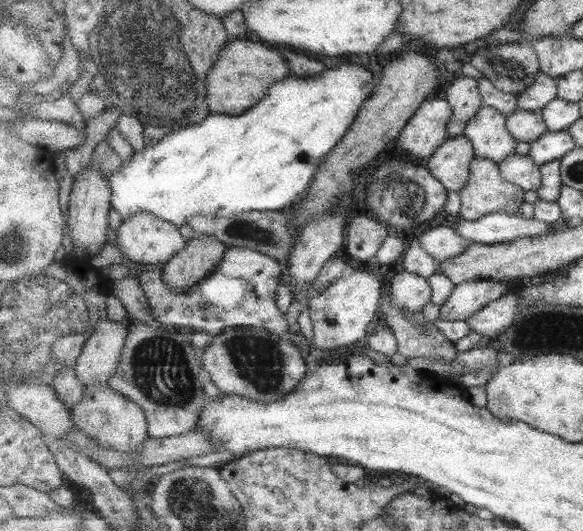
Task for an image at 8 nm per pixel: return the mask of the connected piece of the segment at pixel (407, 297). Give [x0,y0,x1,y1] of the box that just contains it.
[390,268,432,311]

